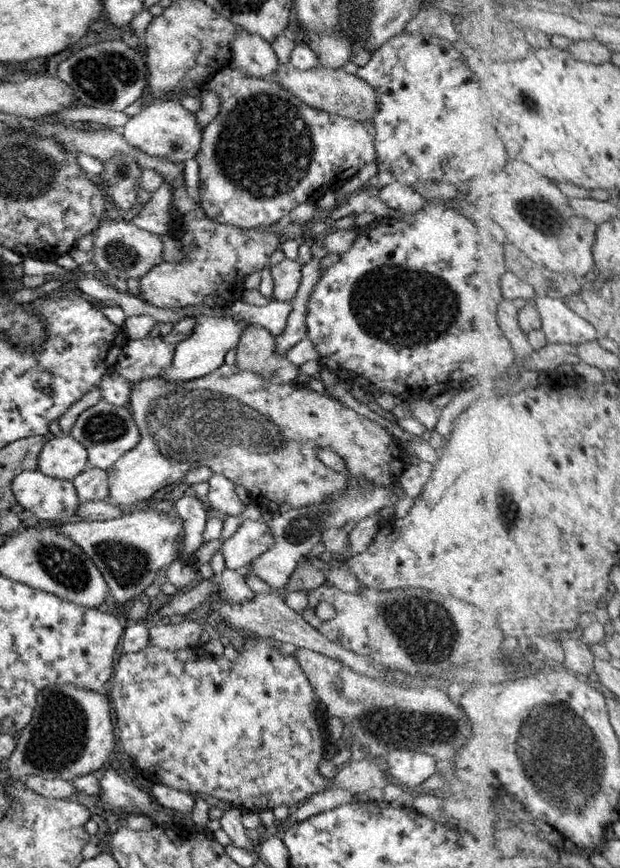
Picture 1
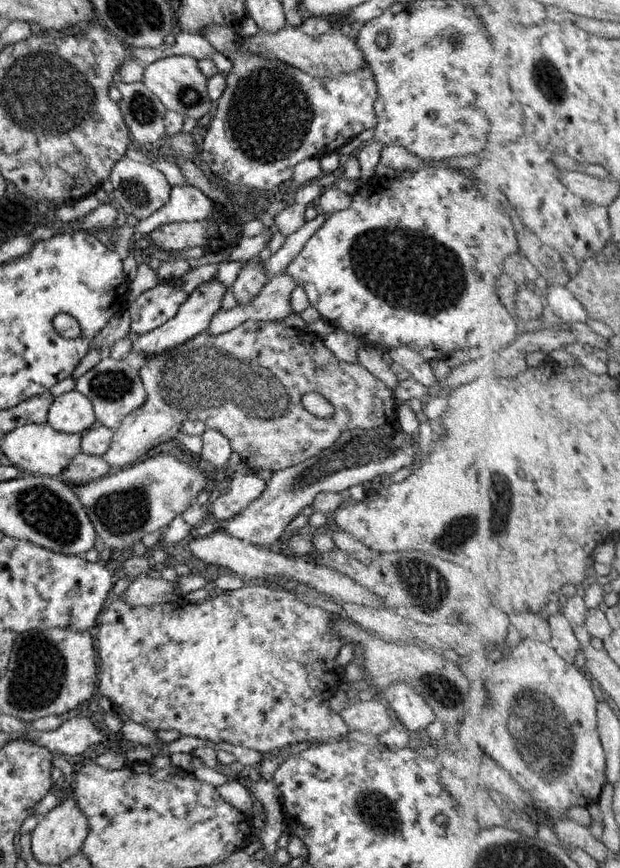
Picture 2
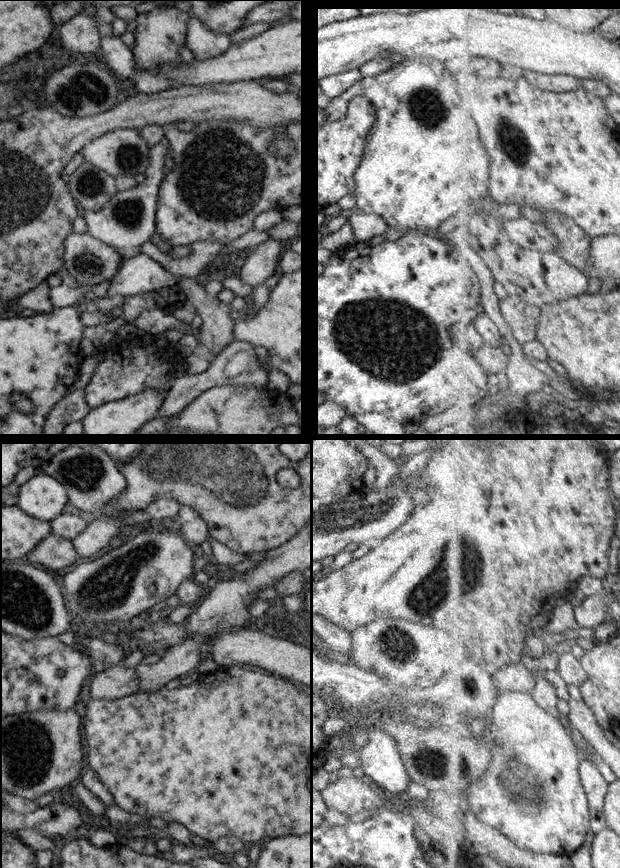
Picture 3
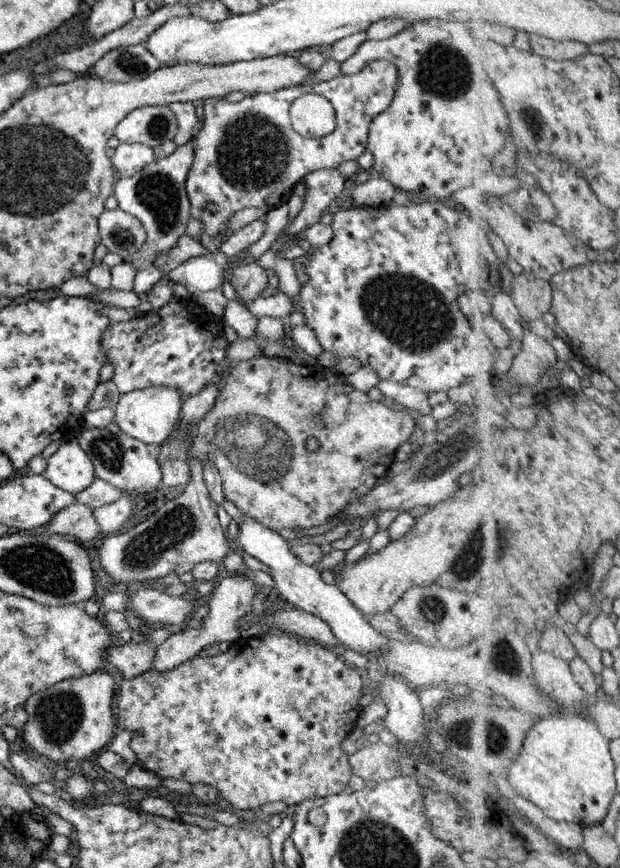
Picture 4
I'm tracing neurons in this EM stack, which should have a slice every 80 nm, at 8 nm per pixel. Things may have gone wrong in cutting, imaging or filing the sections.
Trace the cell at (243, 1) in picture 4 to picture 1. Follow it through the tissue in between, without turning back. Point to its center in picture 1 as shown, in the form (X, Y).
(255, 57)

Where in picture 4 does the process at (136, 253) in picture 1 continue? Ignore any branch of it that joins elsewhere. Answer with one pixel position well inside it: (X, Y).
(120, 231)

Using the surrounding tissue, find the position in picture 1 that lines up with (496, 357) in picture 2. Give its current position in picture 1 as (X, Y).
(495, 382)

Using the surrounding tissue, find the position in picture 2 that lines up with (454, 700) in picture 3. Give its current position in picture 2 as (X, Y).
(478, 640)

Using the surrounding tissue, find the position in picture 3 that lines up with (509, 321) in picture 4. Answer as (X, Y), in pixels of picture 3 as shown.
(495, 349)

